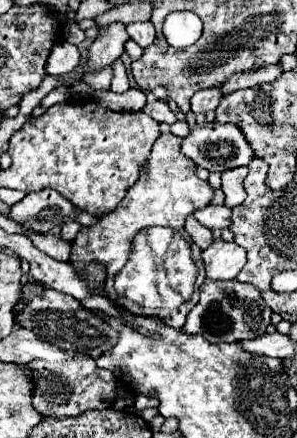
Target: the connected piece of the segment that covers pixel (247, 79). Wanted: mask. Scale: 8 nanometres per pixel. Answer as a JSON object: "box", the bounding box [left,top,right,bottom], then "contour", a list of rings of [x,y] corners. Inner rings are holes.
{"box":[220,64,280,96],"contour":[[[272,64],[270,68],[258,68],[258,70],[250,70],[250,72],[238,72],[234,76],[230,76],[230,80],[224,82],[224,86],[220,88],[222,96],[236,92],[236,90],[244,90],[244,88],[252,88],[264,82],[274,82],[280,76],[280,66]]]}

